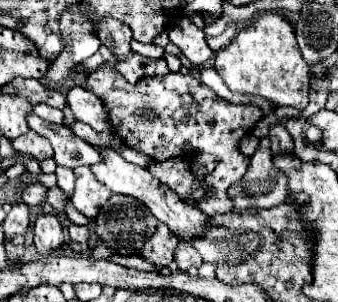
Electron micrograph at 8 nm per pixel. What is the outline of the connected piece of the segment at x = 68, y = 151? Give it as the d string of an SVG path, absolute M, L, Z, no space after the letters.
M30 114L28 126L40 136L50 140L54 148L54 160L60 166L68 166L68 168L92 166L102 160L100 152L94 146L90 146L86 140L72 134L72 130L62 124L50 124L40 120L36 114Z

